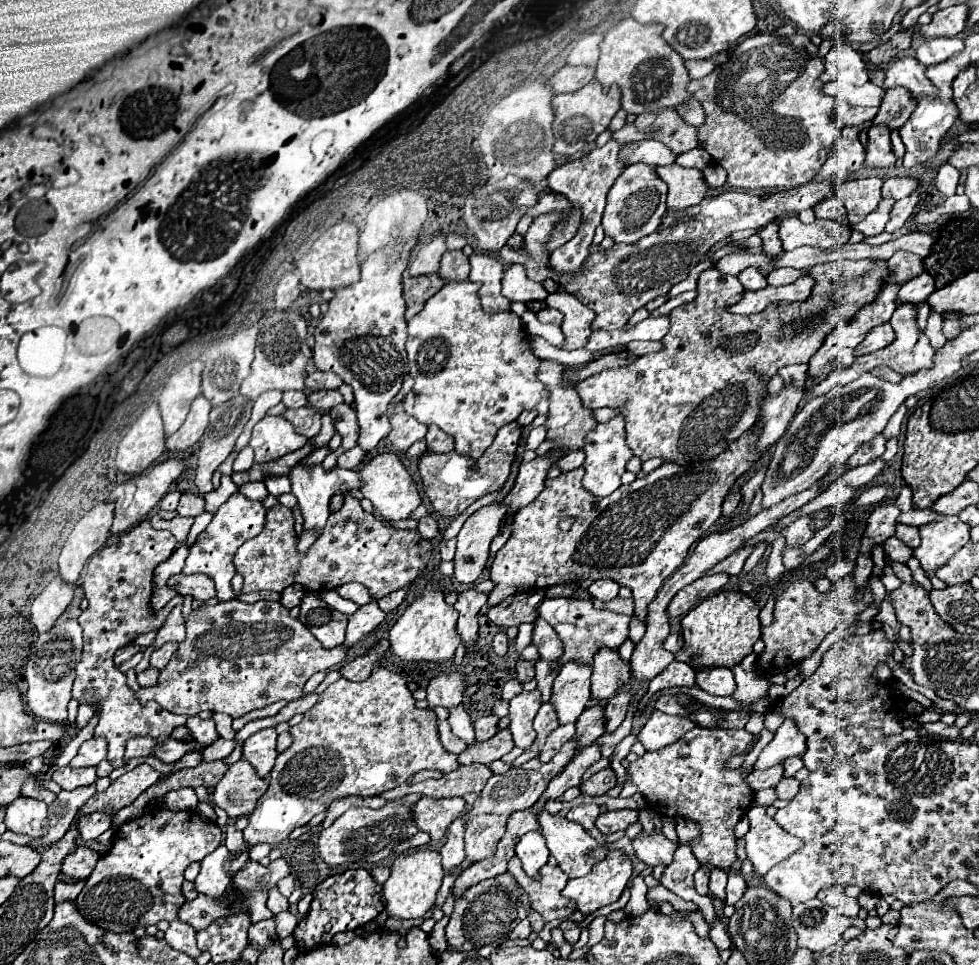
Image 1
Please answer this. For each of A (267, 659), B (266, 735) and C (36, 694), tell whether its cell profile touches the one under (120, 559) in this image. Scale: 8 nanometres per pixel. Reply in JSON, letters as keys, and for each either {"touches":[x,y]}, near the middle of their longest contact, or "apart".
{"A":{"touches":[160,705]},"B":"apart","C":{"touches":[79,657]}}

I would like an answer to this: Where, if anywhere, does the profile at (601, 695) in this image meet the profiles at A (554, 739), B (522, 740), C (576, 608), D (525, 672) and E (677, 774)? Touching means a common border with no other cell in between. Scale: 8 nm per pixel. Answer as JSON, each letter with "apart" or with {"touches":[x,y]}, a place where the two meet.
{"A":"apart","B":"apart","C":{"touches":[598,650]},"D":"apart","E":"apart"}

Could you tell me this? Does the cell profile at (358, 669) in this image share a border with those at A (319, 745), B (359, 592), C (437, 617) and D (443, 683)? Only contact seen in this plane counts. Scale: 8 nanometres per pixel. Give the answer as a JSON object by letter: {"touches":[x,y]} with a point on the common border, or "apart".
{"A":{"touches":[362,680]},"B":"apart","C":{"touches":[390,643]},"D":"apart"}

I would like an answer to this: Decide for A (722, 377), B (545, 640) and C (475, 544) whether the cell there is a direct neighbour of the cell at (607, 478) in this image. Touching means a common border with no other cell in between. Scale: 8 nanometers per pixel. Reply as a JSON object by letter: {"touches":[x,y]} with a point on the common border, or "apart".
{"A":{"touches":[625,433]},"B":"apart","C":"apart"}

